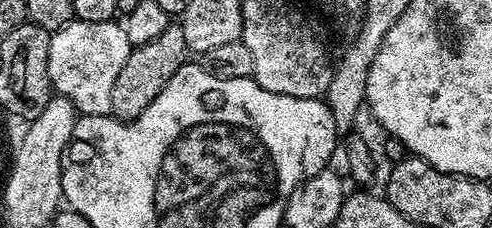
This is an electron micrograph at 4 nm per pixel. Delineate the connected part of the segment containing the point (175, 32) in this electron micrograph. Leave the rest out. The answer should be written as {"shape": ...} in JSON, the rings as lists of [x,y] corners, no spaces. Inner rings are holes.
{"shape":[[[179,22],[168,23],[167,28],[153,38],[153,42],[134,45],[125,66],[121,66],[121,74],[117,74],[117,82],[113,82],[110,115],[124,122],[135,120],[147,109],[149,102],[153,102],[153,98],[169,86],[169,78],[173,78],[173,74],[177,74],[179,67],[188,60],[185,30]]]}

